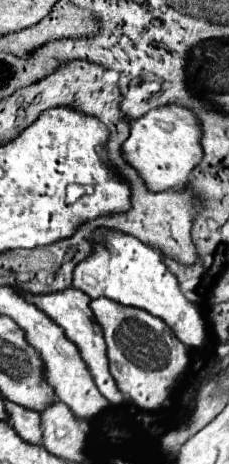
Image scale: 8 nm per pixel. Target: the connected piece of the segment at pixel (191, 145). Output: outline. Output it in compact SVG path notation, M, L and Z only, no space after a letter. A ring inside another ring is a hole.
M159 107L129 123L129 137L121 145L123 161L137 171L143 179L147 191L161 193L173 191L179 185L187 183L189 173L201 161L203 151L199 145L199 127L197 119L183 107Z

